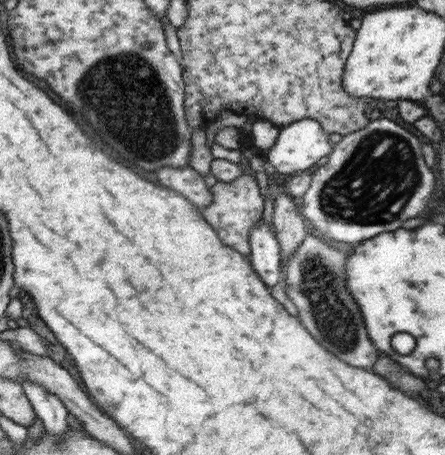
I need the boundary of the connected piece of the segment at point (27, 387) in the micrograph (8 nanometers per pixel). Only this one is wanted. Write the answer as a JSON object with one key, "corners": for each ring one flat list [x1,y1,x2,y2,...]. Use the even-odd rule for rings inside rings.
{"corners":[[21,382,20,385,36,417,41,420,44,432,53,437,64,434,68,430,66,406,63,406,54,394,47,392,39,385,31,384,31,382]]}

